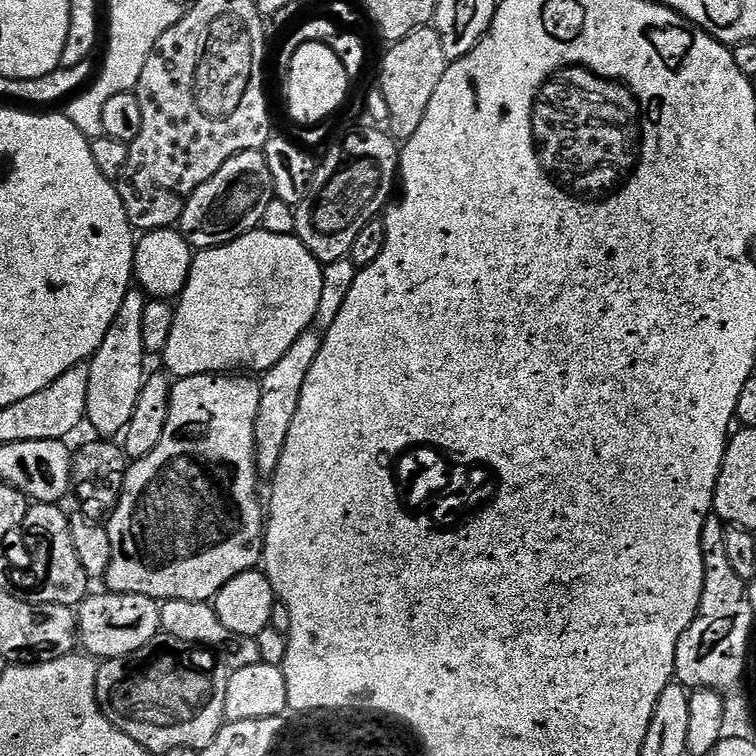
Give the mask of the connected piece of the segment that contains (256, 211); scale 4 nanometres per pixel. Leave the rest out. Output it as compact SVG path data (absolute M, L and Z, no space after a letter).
M263 151L243 152L230 158L230 162L226 162L226 166L222 166L222 170L218 170L218 174L214 174L214 178L210 178L210 182L198 186L198 190L194 190L194 194L186 202L186 210L180 216L178 230L196 250L217 248L223 244L229 244L239 236L244 236L247 232L260 228L262 214L265 212L266 206L270 206L273 198L270 166L266 166Z

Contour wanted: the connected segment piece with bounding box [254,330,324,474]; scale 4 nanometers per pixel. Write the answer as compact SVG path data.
M319 331L303 332L270 366L270 370L263 373L259 381L260 401L258 402L258 418L254 426L256 439L256 467L261 473L271 474L276 471L278 462L282 458L282 446L286 446L286 434L290 434L290 422L294 422L294 414L298 410L298 398L302 394L302 386L306 382L306 374L310 374L310 366L314 366L314 358L318 358L318 350L322 350L323 335Z

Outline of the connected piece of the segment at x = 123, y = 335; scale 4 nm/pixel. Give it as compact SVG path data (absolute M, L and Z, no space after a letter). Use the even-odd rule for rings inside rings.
M130 290L126 298L122 298L118 318L110 322L110 330L106 330L102 346L98 346L88 364L90 390L86 390L86 420L89 425L92 423L97 437L119 437L127 429L134 414L134 406L138 406L138 398L142 394L142 386L146 379L146 353L142 346L142 310L145 303L145 293L140 290Z

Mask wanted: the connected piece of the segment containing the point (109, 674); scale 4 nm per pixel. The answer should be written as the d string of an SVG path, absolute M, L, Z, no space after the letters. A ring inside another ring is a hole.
M161 634L150 638L150 642L134 650L134 654L103 661L96 670L96 697L109 722L122 730L122 734L134 738L134 742L149 754L167 754L178 746L203 750L214 742L226 723L224 707L228 673L229 669L224 667L215 652Z

